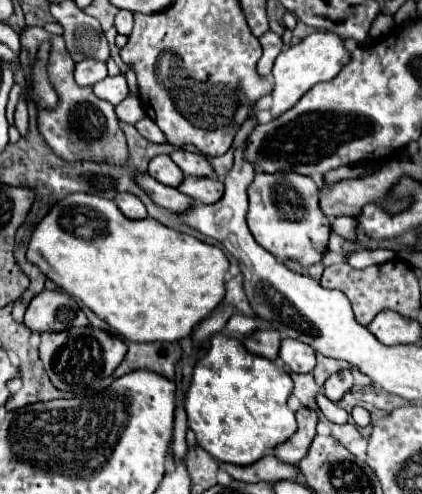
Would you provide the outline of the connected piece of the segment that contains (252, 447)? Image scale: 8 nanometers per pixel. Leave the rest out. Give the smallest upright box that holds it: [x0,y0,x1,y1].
[186,333,296,467]

